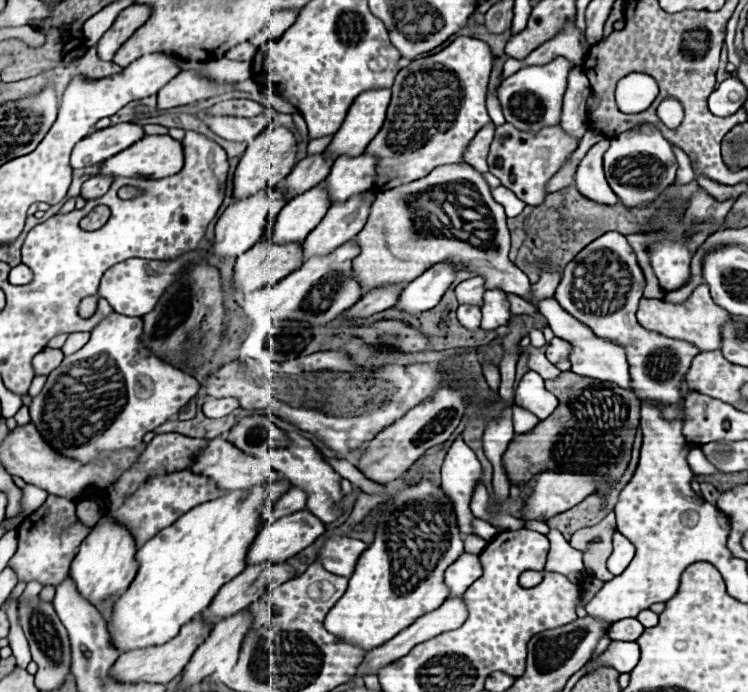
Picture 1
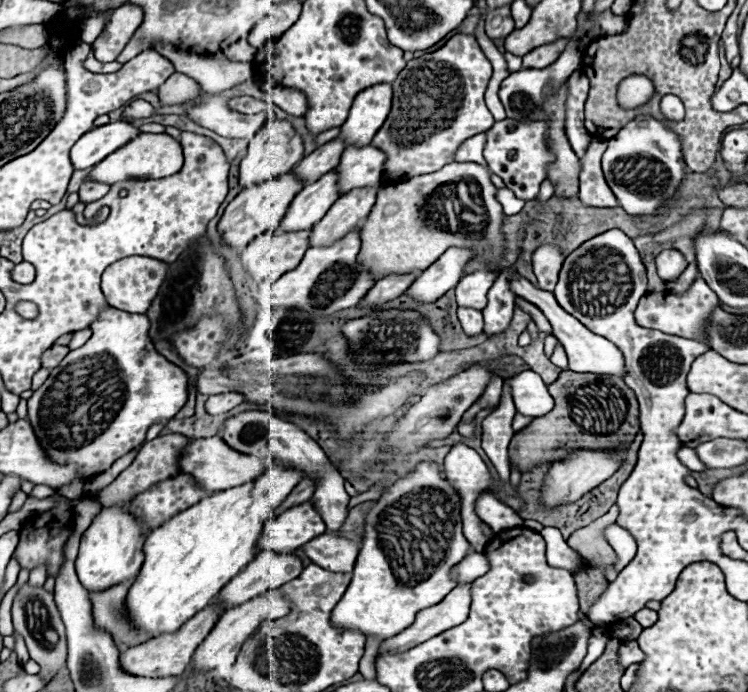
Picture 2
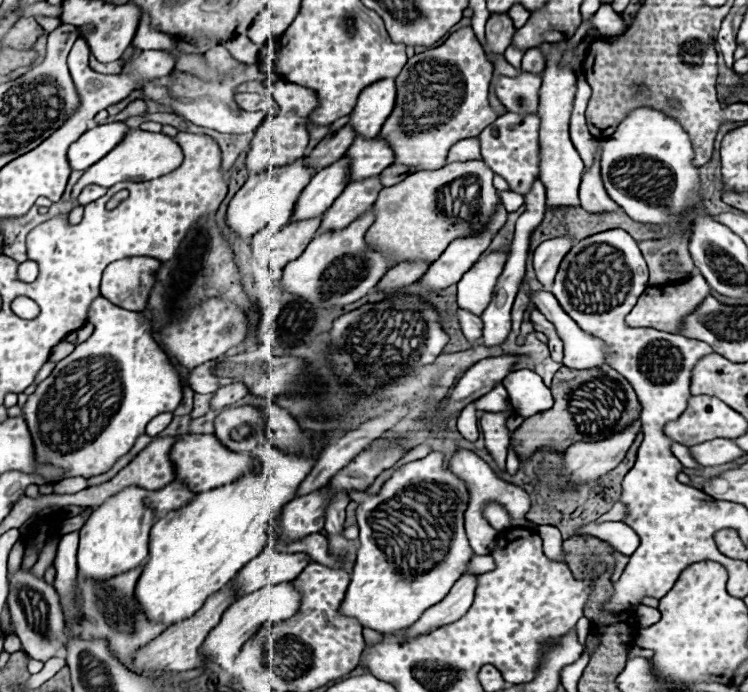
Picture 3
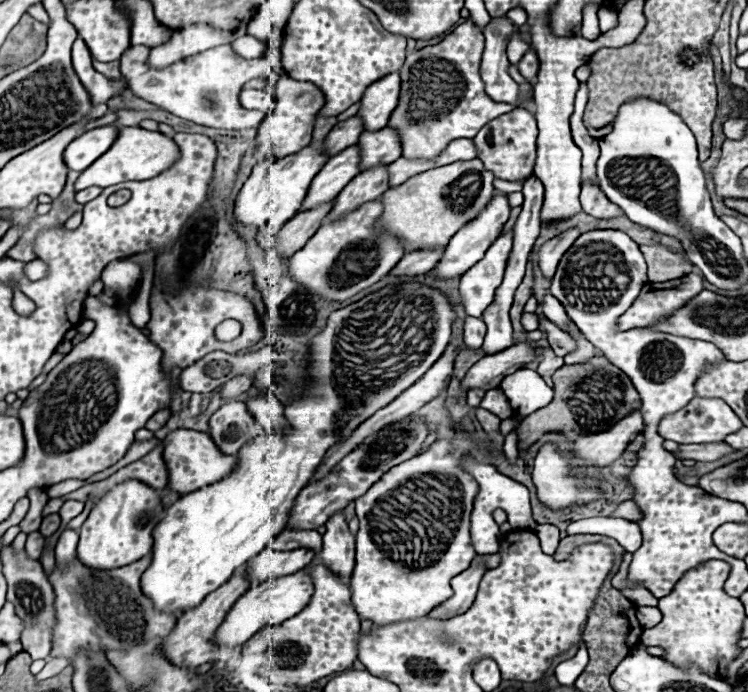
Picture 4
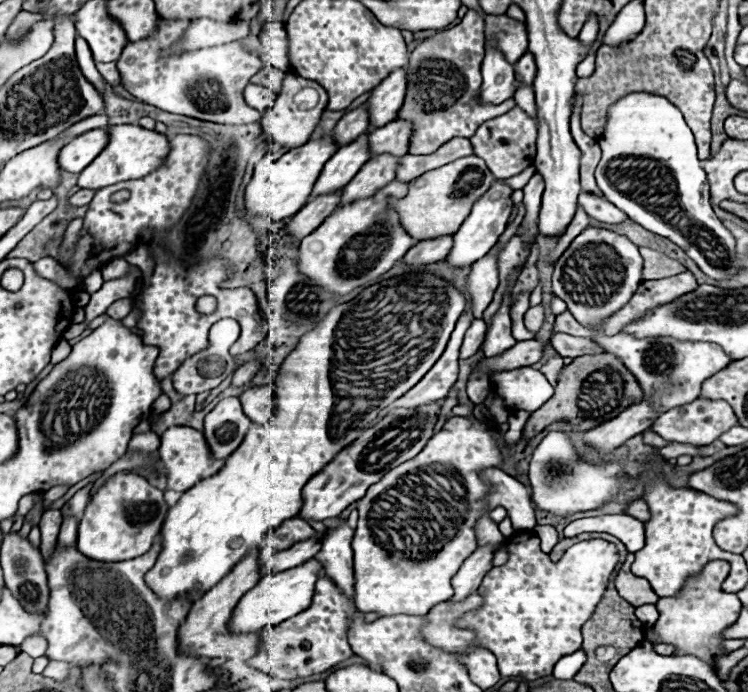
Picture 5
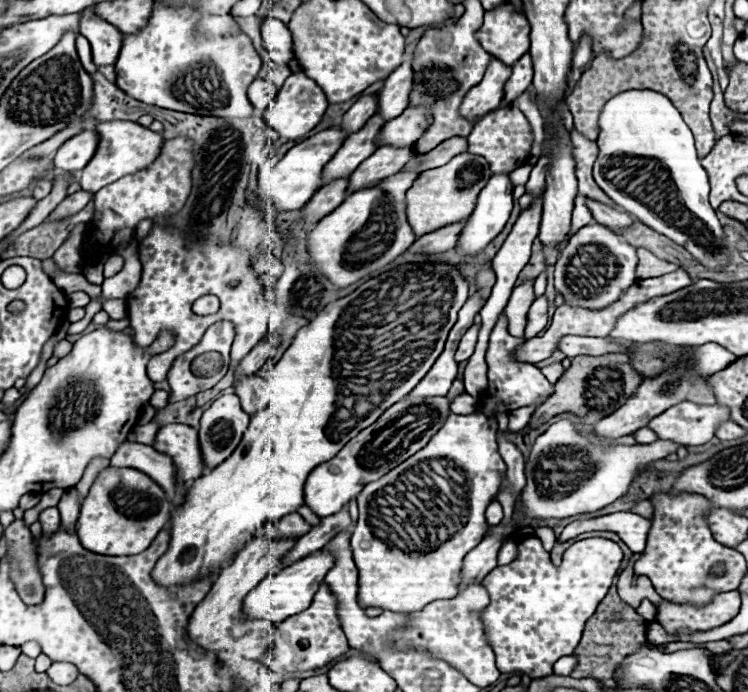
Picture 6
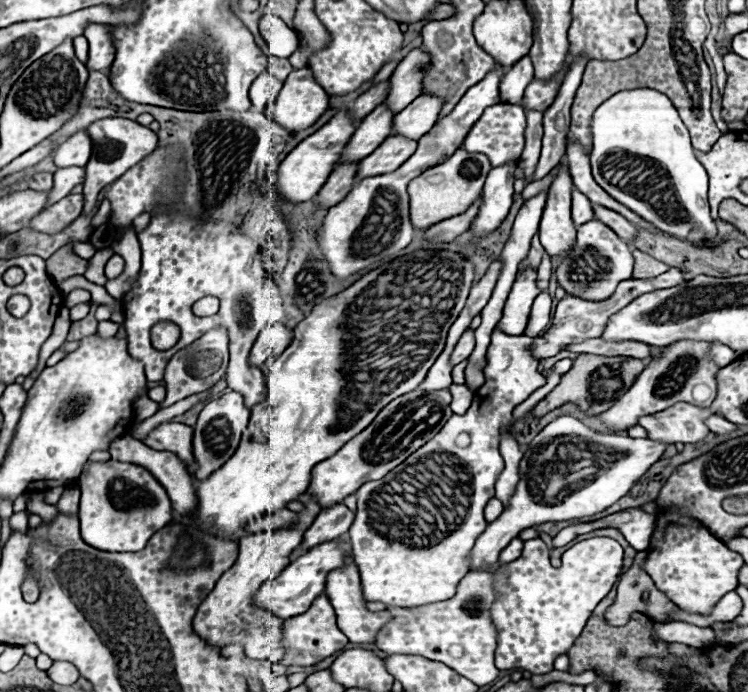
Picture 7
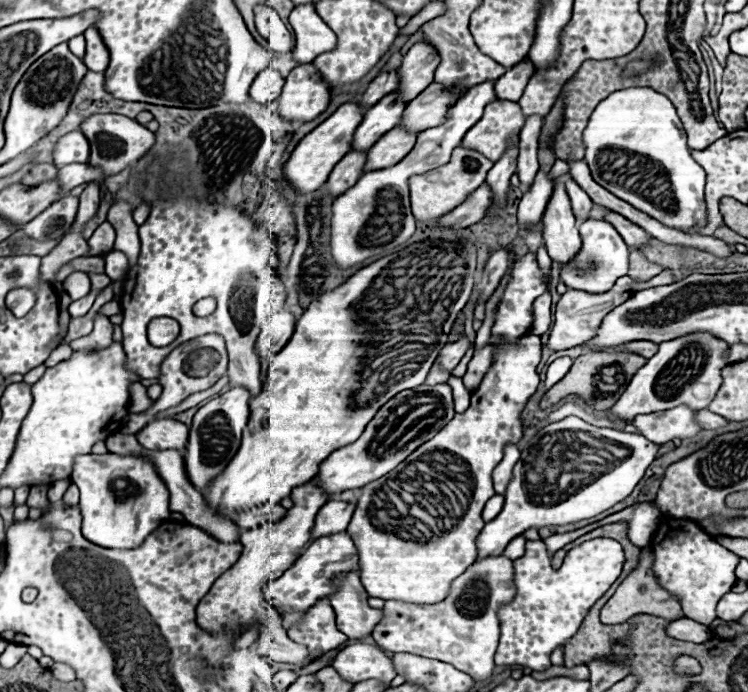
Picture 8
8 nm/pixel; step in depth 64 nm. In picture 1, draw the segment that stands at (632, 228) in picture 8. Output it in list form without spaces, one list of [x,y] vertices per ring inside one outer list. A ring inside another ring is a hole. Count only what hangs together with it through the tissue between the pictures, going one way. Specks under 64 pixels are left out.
[[[609,139],[596,143],[588,150],[588,154],[580,160],[578,170],[576,170],[578,192],[582,192],[582,196],[590,198],[592,202],[602,202],[606,206],[612,206],[618,202],[618,198],[610,190],[610,186],[604,178],[604,170],[602,170],[602,156],[609,146]]]

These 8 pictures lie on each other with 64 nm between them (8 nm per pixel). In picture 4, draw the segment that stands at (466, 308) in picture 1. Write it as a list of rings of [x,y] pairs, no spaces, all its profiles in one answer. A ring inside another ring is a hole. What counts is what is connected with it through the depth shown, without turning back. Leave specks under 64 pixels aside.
[[[466,316],[466,320],[464,320],[466,350],[478,350],[482,346],[482,342],[484,342],[484,334],[486,334],[486,324],[482,322],[482,318]]]

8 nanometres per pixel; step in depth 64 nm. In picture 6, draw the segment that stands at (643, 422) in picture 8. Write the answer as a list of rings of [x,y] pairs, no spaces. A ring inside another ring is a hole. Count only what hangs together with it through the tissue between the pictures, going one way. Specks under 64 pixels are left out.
[[[680,402],[648,422],[660,440],[672,440],[682,446],[700,446],[714,436],[718,422],[730,420],[726,406],[704,406],[694,402]]]

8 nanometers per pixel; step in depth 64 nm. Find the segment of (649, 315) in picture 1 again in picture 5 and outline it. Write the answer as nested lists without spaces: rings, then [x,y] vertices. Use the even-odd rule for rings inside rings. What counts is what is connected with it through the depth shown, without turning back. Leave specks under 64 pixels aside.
[[[682,272],[682,274],[660,278],[660,280],[644,280],[638,286],[638,290],[634,292],[634,296],[630,298],[630,302],[626,306],[622,306],[622,310],[618,310],[612,316],[602,320],[602,332],[618,334],[624,324],[644,316],[654,306],[672,302],[674,298],[678,298],[690,290],[696,290],[696,288],[698,288],[696,278],[690,272]]]

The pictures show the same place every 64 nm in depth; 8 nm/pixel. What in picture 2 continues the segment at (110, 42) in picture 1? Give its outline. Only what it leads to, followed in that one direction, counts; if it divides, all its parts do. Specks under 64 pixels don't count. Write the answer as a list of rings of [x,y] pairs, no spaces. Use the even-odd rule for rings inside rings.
[[[124,4],[110,12],[110,18],[102,30],[102,34],[94,40],[92,50],[96,60],[114,62],[118,54],[124,50],[126,42],[134,36],[136,28],[142,24],[144,12],[140,6]]]

